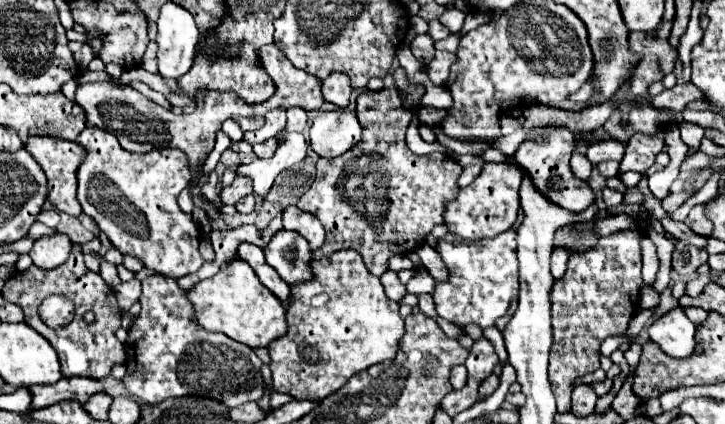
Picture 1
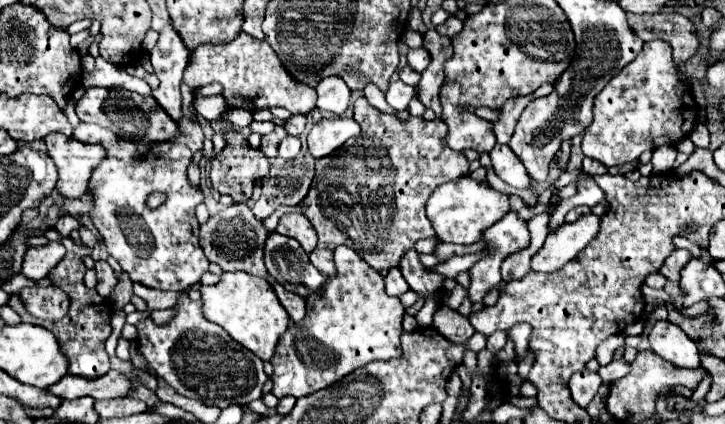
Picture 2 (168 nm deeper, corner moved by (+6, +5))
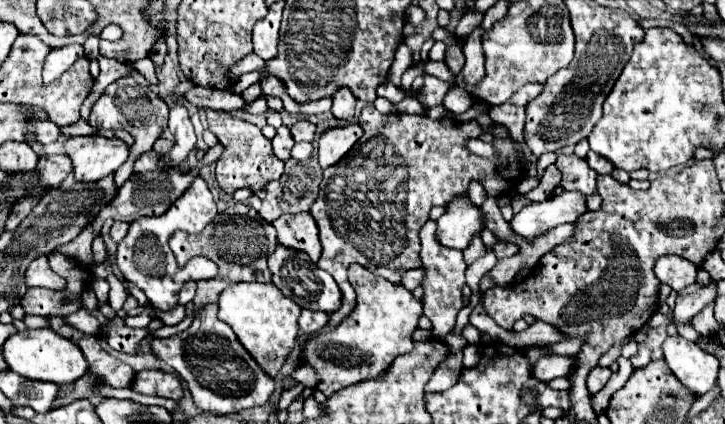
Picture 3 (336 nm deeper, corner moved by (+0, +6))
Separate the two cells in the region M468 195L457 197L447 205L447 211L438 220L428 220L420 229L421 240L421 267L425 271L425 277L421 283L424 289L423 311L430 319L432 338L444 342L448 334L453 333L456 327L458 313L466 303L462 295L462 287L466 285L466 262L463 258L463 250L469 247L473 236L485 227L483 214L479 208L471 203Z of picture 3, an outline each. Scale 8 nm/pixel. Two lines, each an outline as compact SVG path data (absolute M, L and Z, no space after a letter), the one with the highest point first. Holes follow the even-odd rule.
M468 195L457 197L437 220L436 241L445 248L463 251L473 236L485 227L483 214L471 203Z
M429 219L419 232L419 239L421 240L419 256L421 258L421 267L425 271L421 286L424 289L424 315L430 319L430 323L433 325L431 336L440 342L444 342L446 336L453 333L454 327L456 327L457 315L466 305L462 295L462 287L466 285L464 272L466 272L467 265L463 258L463 251L445 248L436 241L436 228L437 221Z

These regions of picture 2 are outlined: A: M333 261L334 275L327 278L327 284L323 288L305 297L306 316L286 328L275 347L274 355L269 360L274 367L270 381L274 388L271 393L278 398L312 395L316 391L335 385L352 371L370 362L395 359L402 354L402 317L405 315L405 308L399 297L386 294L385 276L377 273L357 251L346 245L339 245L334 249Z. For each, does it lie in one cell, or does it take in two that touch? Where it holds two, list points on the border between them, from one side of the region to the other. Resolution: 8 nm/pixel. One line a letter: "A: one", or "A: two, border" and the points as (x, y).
A: one

